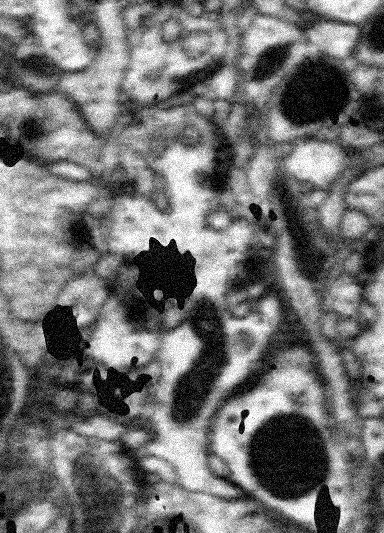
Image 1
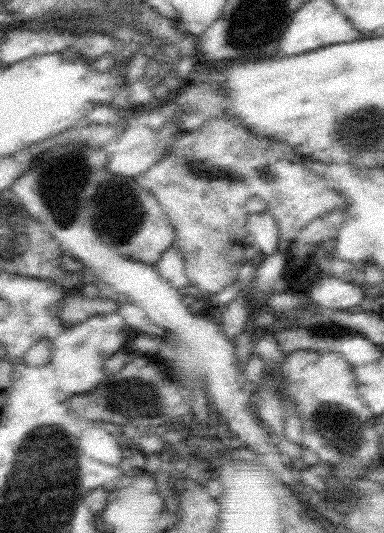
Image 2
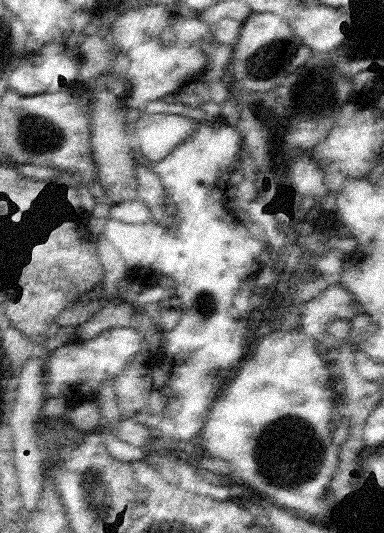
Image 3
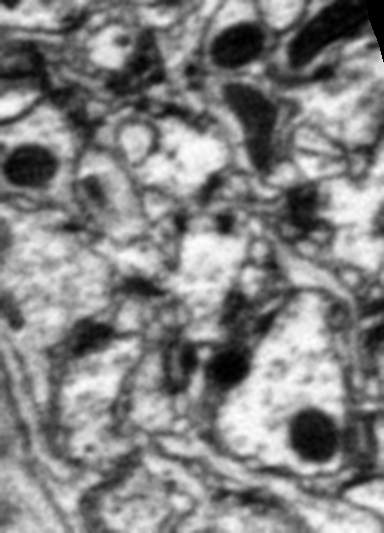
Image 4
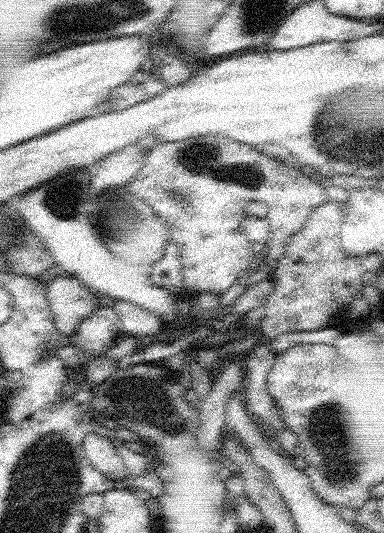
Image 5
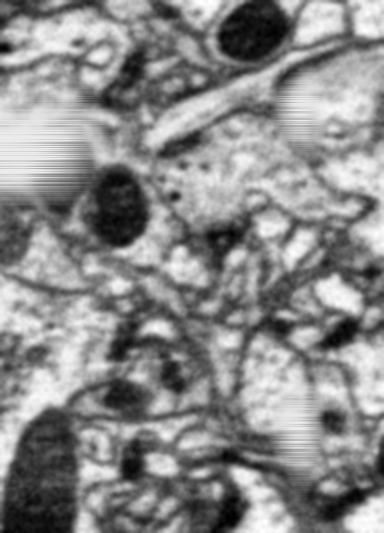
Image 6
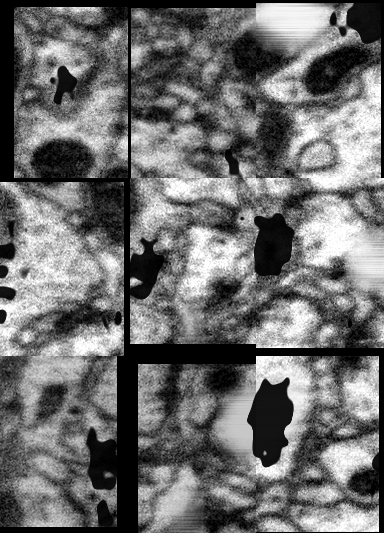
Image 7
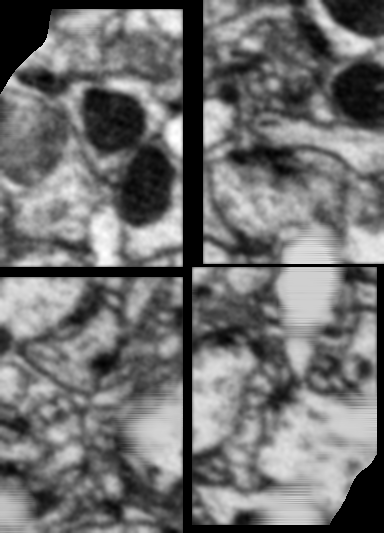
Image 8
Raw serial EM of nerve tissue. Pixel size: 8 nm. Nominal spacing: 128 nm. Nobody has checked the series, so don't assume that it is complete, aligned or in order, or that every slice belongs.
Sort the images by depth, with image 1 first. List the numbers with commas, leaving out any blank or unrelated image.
1, 3, 4, 7, 8, 6, 2, 5

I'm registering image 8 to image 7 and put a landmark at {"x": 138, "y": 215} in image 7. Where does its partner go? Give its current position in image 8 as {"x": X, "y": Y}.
{"x": 154, "y": 213}

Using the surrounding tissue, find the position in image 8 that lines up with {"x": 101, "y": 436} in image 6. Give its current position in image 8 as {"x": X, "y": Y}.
{"x": 21, "y": 381}

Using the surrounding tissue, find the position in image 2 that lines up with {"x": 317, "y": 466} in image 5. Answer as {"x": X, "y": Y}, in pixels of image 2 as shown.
{"x": 317, "y": 466}

